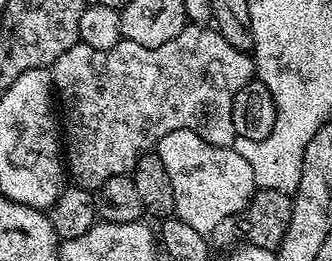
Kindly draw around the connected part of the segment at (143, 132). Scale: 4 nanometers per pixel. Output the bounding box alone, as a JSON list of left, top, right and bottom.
[49,22,256,190]

